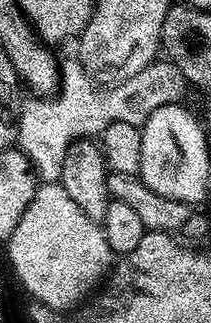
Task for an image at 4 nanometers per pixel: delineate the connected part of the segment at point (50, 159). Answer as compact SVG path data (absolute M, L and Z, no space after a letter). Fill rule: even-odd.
M77 57L63 59L60 62L60 82L58 90L49 97L26 96L16 110L16 144L31 161L36 171L36 176L46 183L56 183L60 179L62 164L65 161L65 151L75 140L87 139L101 135L110 122L123 122L142 128L148 118L159 106L180 104L188 92L188 85L177 70L175 64L166 59L156 59L148 67L143 67L135 75L127 79L116 81L110 86L98 84L94 77L89 76L84 65Z

